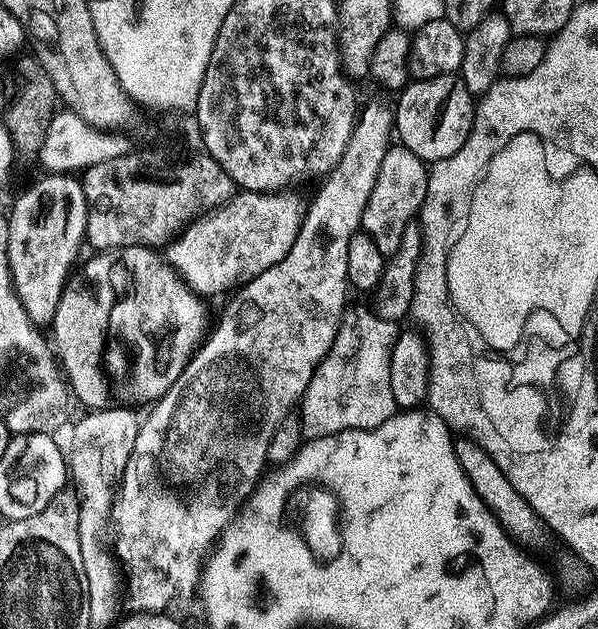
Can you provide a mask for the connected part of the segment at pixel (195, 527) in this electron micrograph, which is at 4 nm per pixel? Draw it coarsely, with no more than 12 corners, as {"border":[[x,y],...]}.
{"border":[[362,104],[293,249],[234,292],[114,492],[128,612],[167,613],[349,306],[393,146]]}

